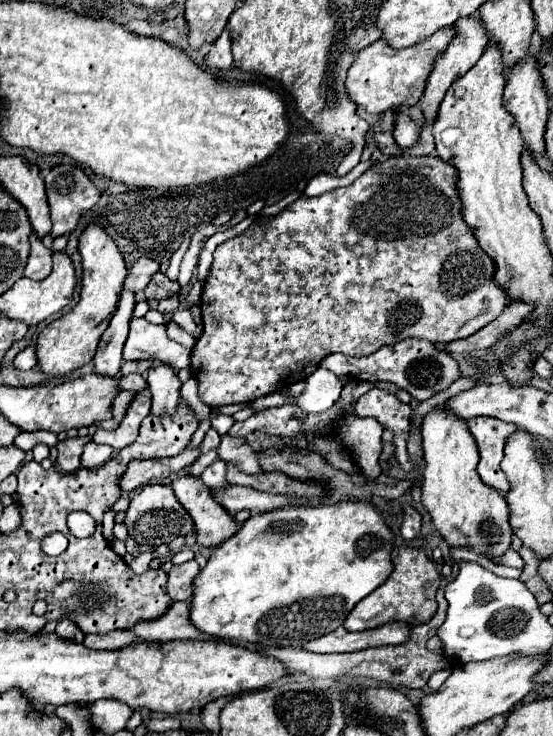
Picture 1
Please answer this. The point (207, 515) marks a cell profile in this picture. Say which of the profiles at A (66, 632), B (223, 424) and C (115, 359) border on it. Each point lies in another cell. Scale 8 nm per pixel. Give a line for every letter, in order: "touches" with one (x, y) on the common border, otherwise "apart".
A: apart
B: apart
C: apart

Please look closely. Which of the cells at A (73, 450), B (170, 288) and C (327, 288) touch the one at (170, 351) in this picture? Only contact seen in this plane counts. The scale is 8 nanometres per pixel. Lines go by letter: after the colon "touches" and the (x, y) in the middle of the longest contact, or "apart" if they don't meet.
A: apart
B: apart
C: touches (190, 358)

